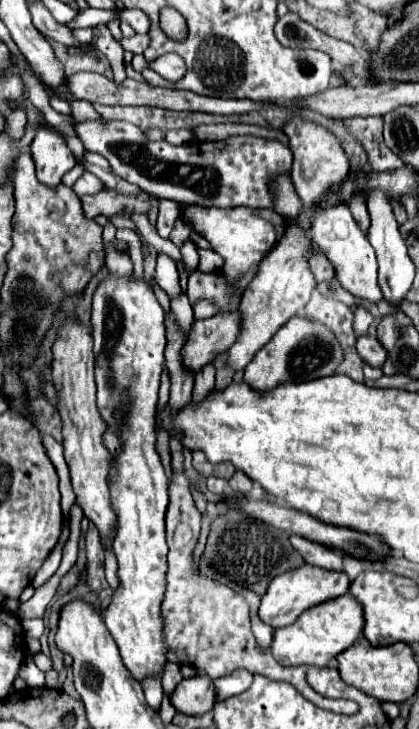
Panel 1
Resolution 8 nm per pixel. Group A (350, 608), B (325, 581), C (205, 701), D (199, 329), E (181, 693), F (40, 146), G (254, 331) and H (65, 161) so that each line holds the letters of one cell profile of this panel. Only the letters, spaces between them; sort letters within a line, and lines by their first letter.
A
B
C E
D
F H
G

